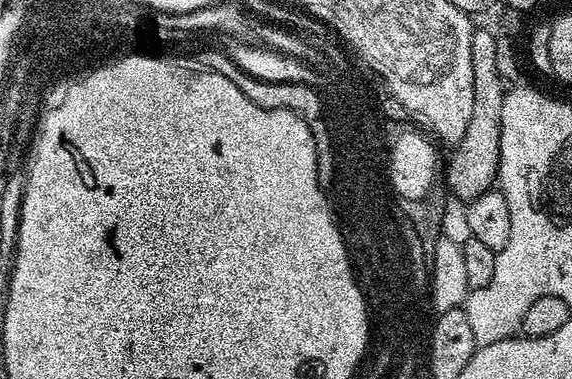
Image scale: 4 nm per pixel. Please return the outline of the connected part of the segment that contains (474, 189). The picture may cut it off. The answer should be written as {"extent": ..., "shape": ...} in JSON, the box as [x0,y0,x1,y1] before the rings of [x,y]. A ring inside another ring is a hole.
{"extent":[445,29,505,204],"shape":[[[472,29],[469,52],[473,60],[473,116],[469,116],[469,128],[465,136],[454,143],[451,159],[447,162],[445,186],[463,204],[472,202],[486,190],[496,185],[499,177],[499,149],[501,148],[501,108],[505,83],[497,72],[497,44],[500,39],[491,30]]]}

